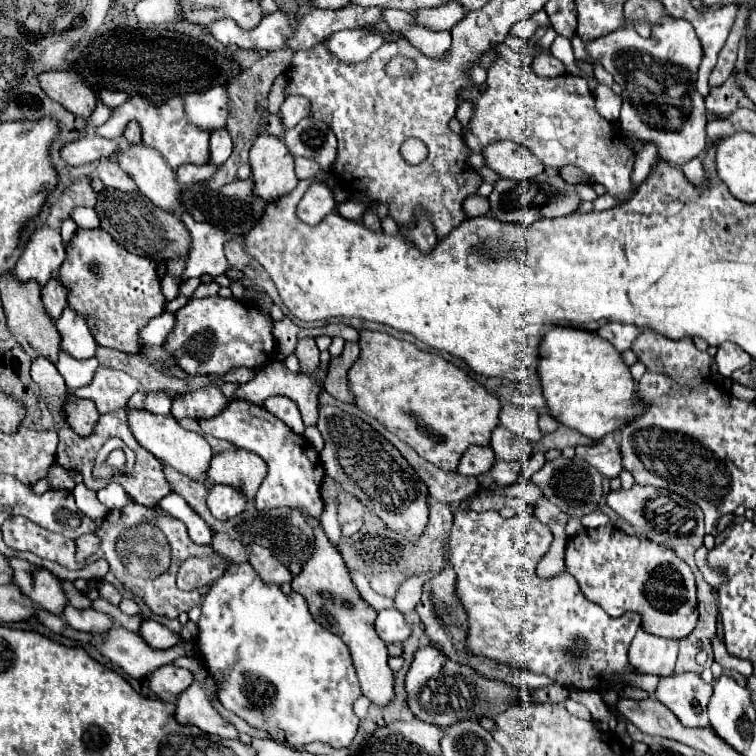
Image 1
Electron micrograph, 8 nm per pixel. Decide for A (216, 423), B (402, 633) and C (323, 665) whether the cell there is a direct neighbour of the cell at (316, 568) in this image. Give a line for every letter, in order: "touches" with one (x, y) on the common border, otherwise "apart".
A: touches (309, 514)
B: touches (376, 631)
C: touches (335, 635)

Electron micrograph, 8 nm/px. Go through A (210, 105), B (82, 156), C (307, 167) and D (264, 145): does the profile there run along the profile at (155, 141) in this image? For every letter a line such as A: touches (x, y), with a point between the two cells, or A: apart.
A: touches (191, 122)
B: touches (105, 137)
C: apart
D: apart

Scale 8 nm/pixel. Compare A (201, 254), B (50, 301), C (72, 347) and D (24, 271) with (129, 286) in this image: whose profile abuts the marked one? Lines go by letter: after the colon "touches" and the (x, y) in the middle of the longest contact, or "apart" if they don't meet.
A: apart
B: touches (67, 289)
C: touches (85, 323)
D: touches (63, 260)

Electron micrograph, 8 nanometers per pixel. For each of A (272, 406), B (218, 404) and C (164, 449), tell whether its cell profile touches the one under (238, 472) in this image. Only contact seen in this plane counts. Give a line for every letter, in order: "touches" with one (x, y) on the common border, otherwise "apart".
A: apart
B: apart
C: touches (207, 469)

